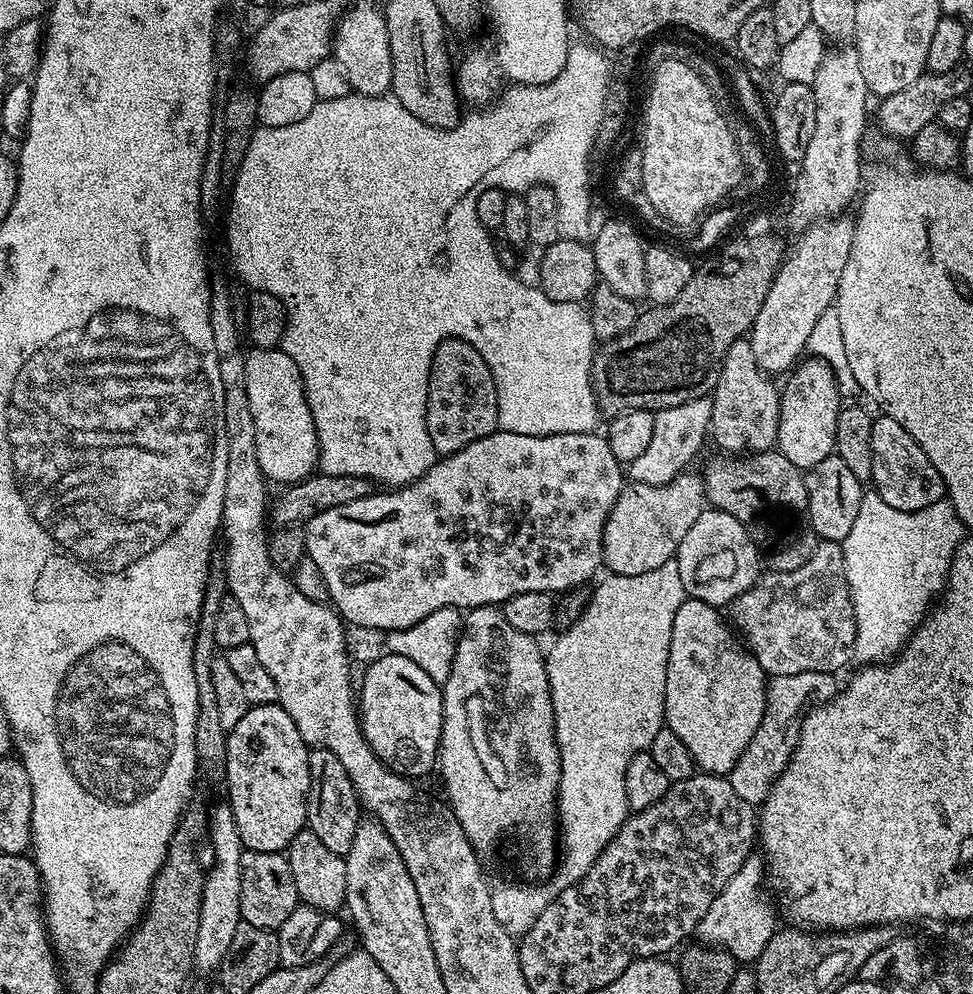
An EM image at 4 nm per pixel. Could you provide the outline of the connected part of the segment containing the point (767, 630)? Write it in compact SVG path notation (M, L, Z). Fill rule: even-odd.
M817 543L810 562L798 570L765 571L750 590L732 601L730 611L735 631L769 677L803 672L836 674L853 659L856 623L839 543Z

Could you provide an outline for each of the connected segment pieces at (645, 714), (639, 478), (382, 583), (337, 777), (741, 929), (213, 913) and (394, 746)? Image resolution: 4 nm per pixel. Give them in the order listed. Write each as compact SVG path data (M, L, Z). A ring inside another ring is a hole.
M675 559L668 560L664 565L659 566L656 570L648 570L644 574L630 574L629 576L617 576L613 574L606 575L604 581L597 586L596 589L591 589L590 599L584 609L584 612L580 614L577 619L567 625L568 629L561 634L556 640L556 645L552 648L552 653L549 651L546 656L546 663L548 665L548 681L550 682L550 698L552 699L552 705L554 706L554 722L556 723L556 741L560 747L560 793L556 795L556 811L558 813L558 840L562 845L562 859L557 863L554 871L551 873L550 878L545 879L543 882L528 882L528 925L534 926L534 922L538 918L538 914L542 914L542 910L546 910L546 906L550 906L550 902L555 896L562 890L566 890L572 884L576 884L581 880L583 876L590 870L590 866L594 866L594 862L598 858L598 854L602 854L602 850L606 850L608 843L614 838L614 834L618 834L618 830L624 825L625 820L630 815L630 809L626 802L626 766L630 766L630 762L638 752L646 752L651 749L654 737L658 735L658 730L662 730L666 725L664 723L664 703L666 702L666 666L668 665L668 659L670 658L670 638L672 637L672 631L674 630L674 614L678 614L678 606L682 606L682 602L686 599L686 593L682 586L682 578L678 575L678 566L676 565Z
M700 396L697 400L682 402L682 406L663 408L654 418L654 434L646 450L632 464L627 465L626 472L633 481L648 486L662 486L672 482L676 476L689 467L700 447L710 436L712 426L712 402L708 396Z
M497 430L486 438L470 442L470 446L458 450L452 456L437 459L432 468L426 470L426 474L422 474L422 478L412 484L391 490L376 490L371 496L358 498L358 502L346 502L346 506L334 506L334 510L322 510L322 514L314 514L314 518L310 518L303 525L305 553L307 559L316 563L318 570L322 570L331 607L335 608L349 625L378 628L384 633L403 632L404 629L413 628L418 622L422 622L422 618L434 614L434 610L467 610L481 608L487 604L500 606L504 601L514 598L514 594L530 594L530 590L564 594L584 586L605 563L603 530L611 508L625 484L625 469L620 460L614 458L614 450L610 450L607 435L599 431L527 436Z
M312 748L308 754L310 762L310 794L308 795L307 831L318 834L318 842L322 842L334 854L345 857L354 846L354 838L358 834L358 826L362 819L362 805L350 782L350 774L342 762L331 750Z
M753 854L748 856L746 862L742 862L738 874L734 874L734 878L730 878L730 882L726 882L726 886L722 886L718 898L714 898L714 902L710 902L710 910L706 910L706 914L698 922L695 935L709 946L725 948L737 962L756 961L762 954L762 950L766 950L772 935L778 931L778 923L776 924L778 908L777 905L775 908L768 901L768 896L764 893L764 876L766 877L766 861L763 855Z
M227 802L213 807L208 821L207 835L212 838L212 869L207 869L202 890L201 917L199 919L198 940L194 949L195 971L215 973L234 942L234 934L241 924L240 899L242 898L242 878L240 877L240 855L246 851L238 834L238 822L234 822L232 808Z
M387 654L363 669L364 685L358 688L360 729L374 754L399 776L420 778L438 764L440 735L444 721L444 693L441 685L410 662L410 658Z

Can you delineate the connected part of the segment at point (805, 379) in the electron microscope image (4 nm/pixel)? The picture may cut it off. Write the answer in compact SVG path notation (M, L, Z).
M801 359L791 369L788 378L782 384L780 393L780 421L775 447L786 458L790 458L794 466L807 470L822 462L822 458L833 455L842 393L834 370L825 360Z

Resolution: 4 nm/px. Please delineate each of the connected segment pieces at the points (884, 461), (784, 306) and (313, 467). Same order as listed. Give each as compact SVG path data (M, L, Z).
M883 414L877 415L870 430L870 454L872 455L871 487L876 487L880 504L890 506L894 510L913 512L922 510L934 502L945 499L946 493L942 476L934 470L934 462L926 458L922 446L894 422L894 418Z
M841 214L807 225L800 241L793 248L791 245L777 270L774 282L766 294L766 302L762 302L758 310L758 330L750 336L754 358L765 374L787 373L807 349L814 322L818 322L826 309L835 305L838 282L842 278L842 270L846 270L856 229L855 223L846 217Z
M253 347L251 351L246 355L246 395L250 398L250 414L254 414L254 426L256 427L254 438L258 446L258 466L262 466L262 474L265 481L271 482L273 485L275 485L274 483L280 484L279 486L297 484L300 480L305 480L307 476L313 475L317 471L320 462L320 443L318 442L318 434L316 433L316 419L312 416L312 411L308 405L308 398L304 395L304 379L298 370L298 362L294 362L294 358L290 358L290 354L286 354L283 347Z

